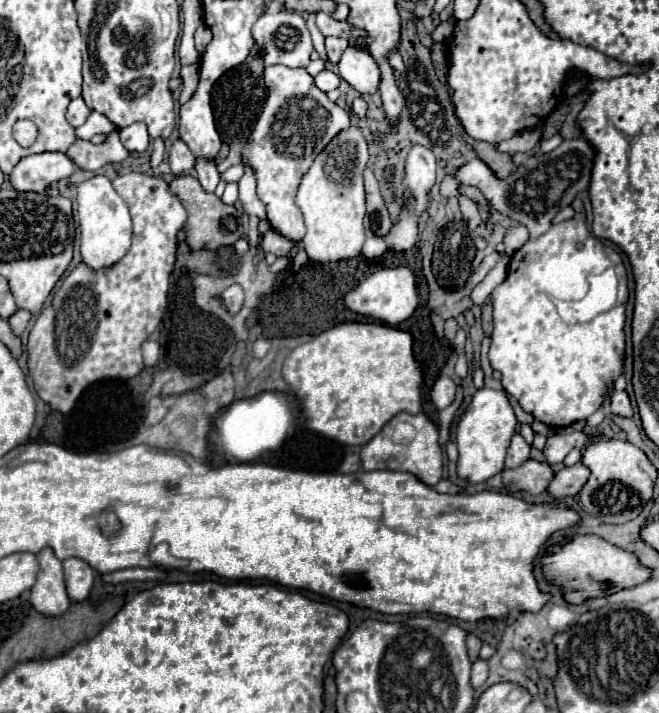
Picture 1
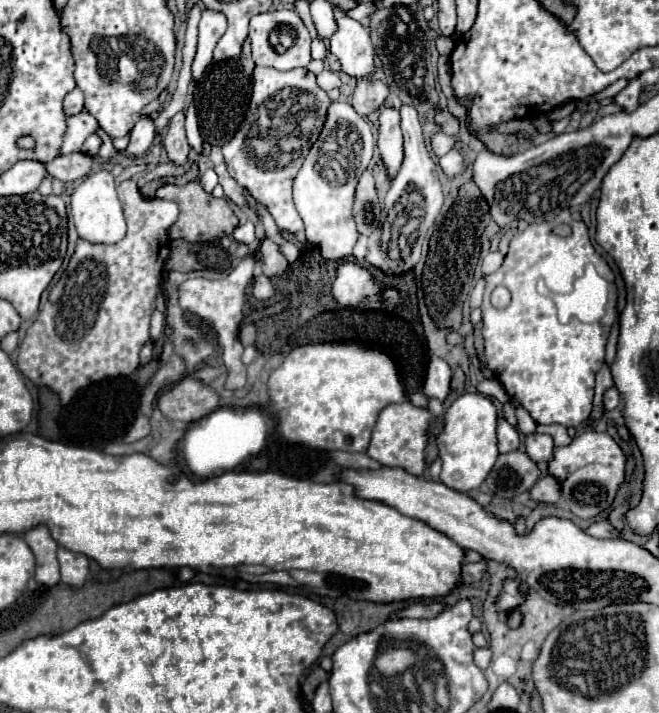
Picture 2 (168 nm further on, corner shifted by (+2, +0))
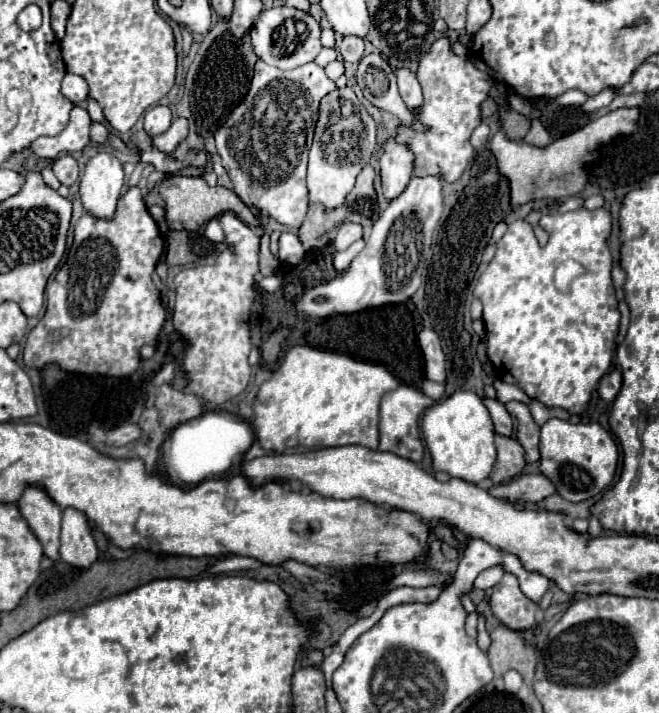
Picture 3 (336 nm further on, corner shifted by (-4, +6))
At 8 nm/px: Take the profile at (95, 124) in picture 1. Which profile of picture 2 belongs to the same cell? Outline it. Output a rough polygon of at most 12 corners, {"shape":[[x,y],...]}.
{"shape":[[87,112],[67,118],[61,152],[79,152],[85,138],[99,128]]}

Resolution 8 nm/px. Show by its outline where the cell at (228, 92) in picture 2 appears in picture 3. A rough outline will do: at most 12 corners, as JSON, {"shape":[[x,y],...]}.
{"shape":[[223,32],[197,68],[191,112],[209,138],[243,102],[257,56]]}

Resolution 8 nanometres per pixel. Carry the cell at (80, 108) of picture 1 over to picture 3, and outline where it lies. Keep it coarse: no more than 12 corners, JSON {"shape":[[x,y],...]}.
{"shape":[[65,74],[61,92],[73,104],[85,102],[89,86],[77,74]]}

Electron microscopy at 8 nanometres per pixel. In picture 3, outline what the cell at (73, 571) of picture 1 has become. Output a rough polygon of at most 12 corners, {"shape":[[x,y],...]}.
{"shape":[[63,510],[61,560],[89,568],[97,546],[85,514]]}

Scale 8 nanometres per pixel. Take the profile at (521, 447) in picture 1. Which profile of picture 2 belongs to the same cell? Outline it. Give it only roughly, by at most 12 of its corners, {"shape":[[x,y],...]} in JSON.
{"shape":[[499,416],[499,452],[519,448],[519,432]]}

